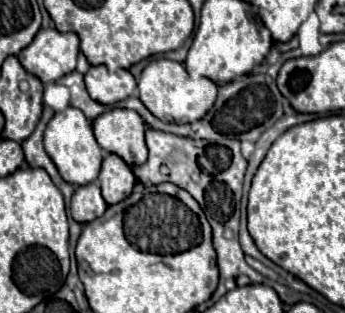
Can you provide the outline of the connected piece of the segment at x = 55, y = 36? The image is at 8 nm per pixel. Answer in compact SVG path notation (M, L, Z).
M40 29L34 41L18 53L18 59L22 67L30 73L34 73L44 85L58 81L62 75L68 75L70 71L76 69L76 57L78 57L78 35L74 31L60 33L58 29Z

